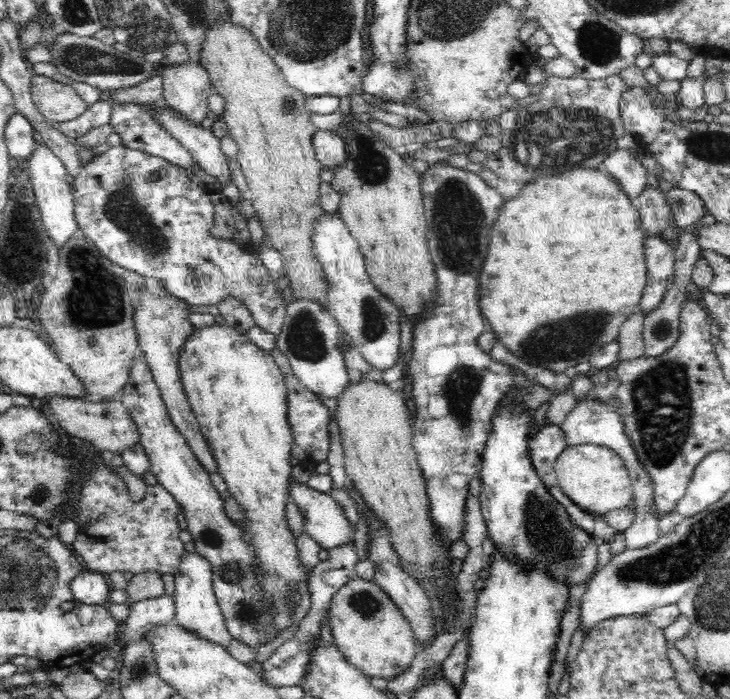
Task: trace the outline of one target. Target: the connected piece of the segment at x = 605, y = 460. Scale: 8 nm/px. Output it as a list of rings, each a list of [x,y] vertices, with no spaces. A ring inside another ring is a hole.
[[[600,445],[570,446],[560,454],[554,468],[560,488],[585,512],[603,517],[611,510],[633,506],[632,479],[623,459]]]

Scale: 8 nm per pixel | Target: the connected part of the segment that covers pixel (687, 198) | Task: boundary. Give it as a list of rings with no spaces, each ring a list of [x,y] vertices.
[[[674,187],[665,193],[665,197],[670,216],[674,224],[680,228],[694,225],[694,222],[700,220],[707,212],[705,202],[694,192]]]

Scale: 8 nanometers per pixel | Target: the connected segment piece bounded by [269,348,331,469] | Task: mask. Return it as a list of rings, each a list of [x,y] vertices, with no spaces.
[[[277,348],[269,351],[276,364],[284,375],[284,381],[288,392],[288,423],[292,428],[294,445],[292,446],[292,457],[298,459],[304,467],[312,469],[321,462],[327,462],[330,447],[330,432],[328,424],[330,421],[329,409],[323,404],[316,394],[310,393],[300,381],[294,369],[291,367],[288,357]]]

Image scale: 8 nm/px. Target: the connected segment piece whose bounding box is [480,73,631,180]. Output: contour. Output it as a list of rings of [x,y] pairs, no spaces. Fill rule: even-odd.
[[[547,73],[544,84],[541,93],[536,95],[538,101],[527,106],[526,110],[519,114],[518,121],[511,130],[502,133],[502,147],[494,153],[487,153],[487,157],[480,162],[504,180],[516,180],[516,164],[506,164],[504,146],[508,143],[514,145],[513,153],[516,159],[529,168],[536,168],[537,175],[541,176],[562,174],[562,172],[578,166],[602,167],[604,158],[618,150],[616,142],[625,133],[619,111],[619,100],[621,94],[631,87],[622,81],[619,74],[609,76],[604,80],[588,80],[578,76],[558,77]]]

